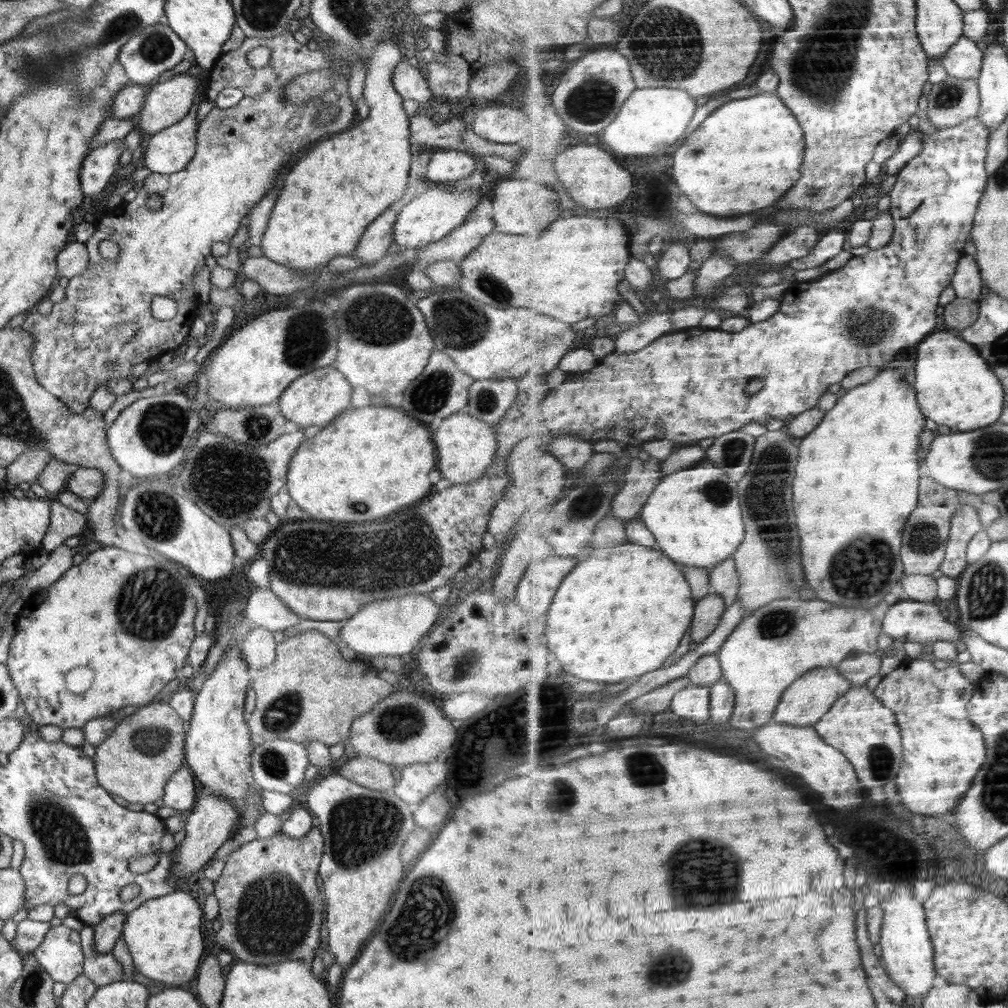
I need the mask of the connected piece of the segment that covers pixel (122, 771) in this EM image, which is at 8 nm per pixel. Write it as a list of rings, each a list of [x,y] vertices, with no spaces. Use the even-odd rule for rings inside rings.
[[[158,698],[115,725],[110,736],[95,747],[96,754],[93,756],[95,775],[98,784],[110,794],[121,796],[129,803],[142,805],[154,803],[160,800],[164,794],[164,787],[171,777],[183,764],[185,764],[185,740],[187,732],[184,730],[184,720],[176,713],[165,698]]]

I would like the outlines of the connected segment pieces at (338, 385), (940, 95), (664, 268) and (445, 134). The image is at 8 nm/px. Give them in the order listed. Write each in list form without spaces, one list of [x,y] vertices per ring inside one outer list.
[[[333,365],[326,368],[311,370],[298,378],[295,378],[280,395],[276,402],[281,413],[287,420],[297,424],[298,428],[305,429],[307,426],[328,426],[330,420],[346,410],[350,404],[353,386],[346,377]]]
[[[949,76],[929,94],[928,118],[937,128],[958,126],[980,115],[982,98],[977,80]]]
[[[674,242],[660,262],[655,264],[658,287],[671,280],[682,278],[690,270],[690,266],[692,266],[690,244],[687,246],[684,242]]]
[[[418,112],[409,118],[410,144],[421,144],[422,146],[451,148],[452,150],[468,152],[462,144],[464,130],[470,127],[459,119],[436,123]]]

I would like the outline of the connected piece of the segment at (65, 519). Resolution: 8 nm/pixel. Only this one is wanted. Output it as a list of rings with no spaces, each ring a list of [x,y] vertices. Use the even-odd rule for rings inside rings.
[[[45,498],[50,505],[50,522],[42,541],[42,548],[49,554],[71,536],[80,536],[88,527],[87,516],[60,504],[56,498]]]

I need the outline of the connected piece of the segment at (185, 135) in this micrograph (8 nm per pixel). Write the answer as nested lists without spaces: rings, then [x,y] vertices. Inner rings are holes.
[[[195,103],[190,113],[180,122],[167,126],[145,140],[144,166],[152,173],[172,174],[184,170],[195,155],[199,106]]]

